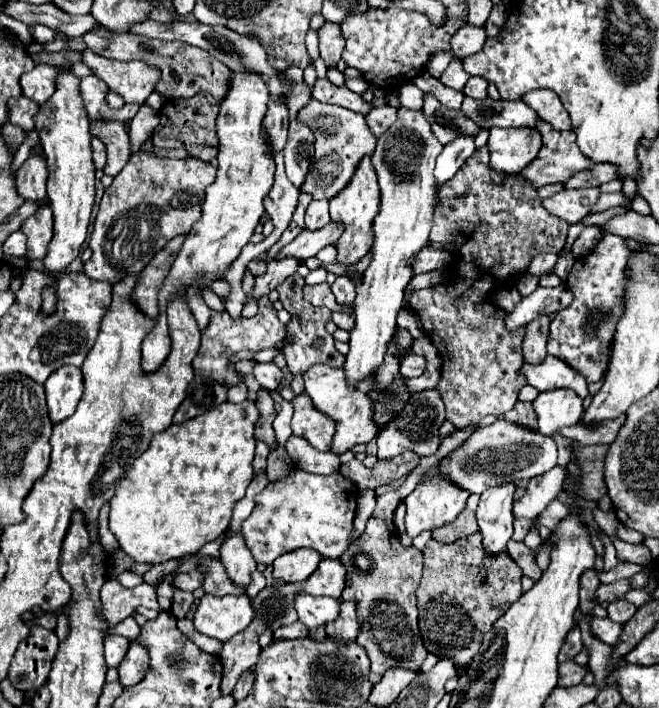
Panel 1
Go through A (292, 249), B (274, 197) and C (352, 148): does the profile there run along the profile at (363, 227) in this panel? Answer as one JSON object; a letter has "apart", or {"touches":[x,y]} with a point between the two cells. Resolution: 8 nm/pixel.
{"A":{"touches":[343,230]},"B":"apart","C":{"touches":[350,177]}}

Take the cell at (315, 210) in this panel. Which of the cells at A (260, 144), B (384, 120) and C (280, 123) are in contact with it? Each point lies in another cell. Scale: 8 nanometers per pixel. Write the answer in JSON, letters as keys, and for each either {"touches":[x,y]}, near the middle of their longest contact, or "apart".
{"A":"apart","B":"apart","C":"apart"}

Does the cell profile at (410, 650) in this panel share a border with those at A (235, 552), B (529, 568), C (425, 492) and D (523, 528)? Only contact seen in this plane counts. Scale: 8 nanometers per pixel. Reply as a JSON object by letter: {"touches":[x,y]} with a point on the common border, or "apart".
{"A":"apart","B":"apart","C":{"touches":[413,490]},"D":"apart"}

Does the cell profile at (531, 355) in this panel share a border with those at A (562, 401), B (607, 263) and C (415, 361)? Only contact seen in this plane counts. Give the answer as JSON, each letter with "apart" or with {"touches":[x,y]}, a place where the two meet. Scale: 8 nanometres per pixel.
{"A":"apart","B":{"touches":[549,327]},"C":"apart"}

